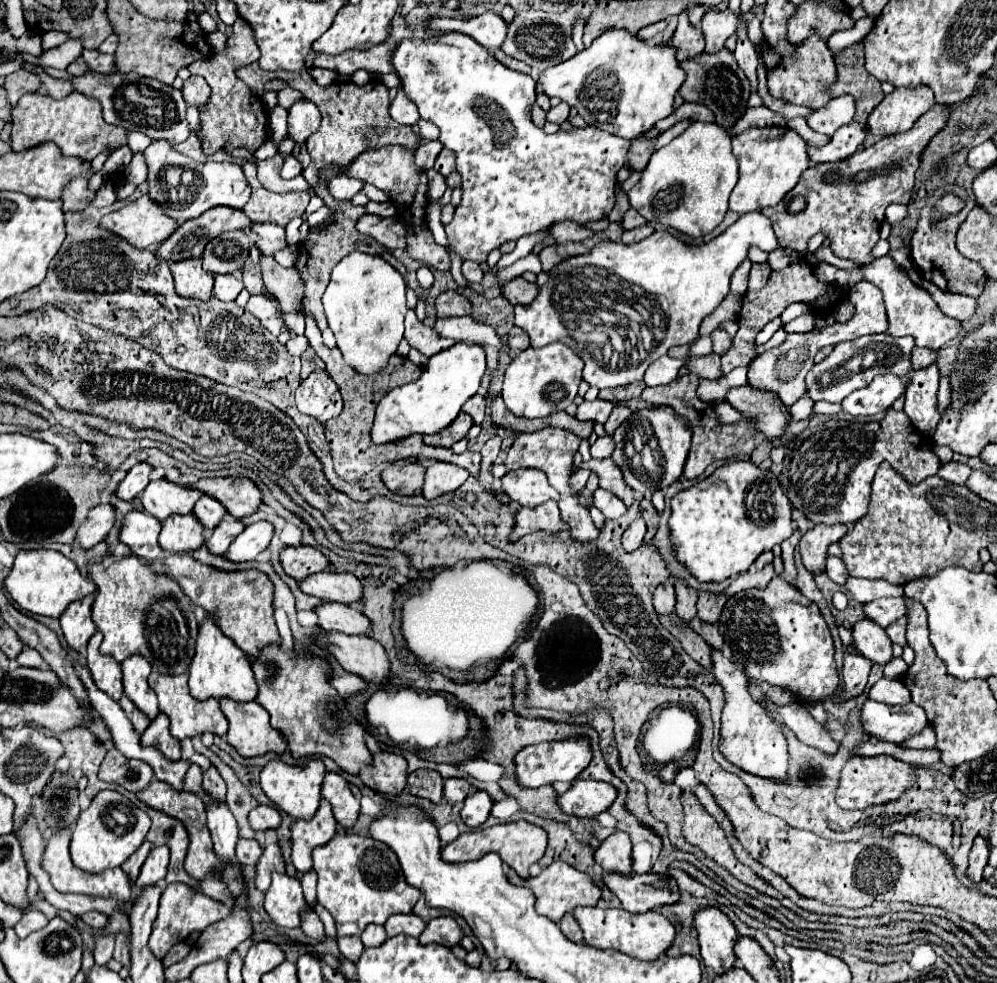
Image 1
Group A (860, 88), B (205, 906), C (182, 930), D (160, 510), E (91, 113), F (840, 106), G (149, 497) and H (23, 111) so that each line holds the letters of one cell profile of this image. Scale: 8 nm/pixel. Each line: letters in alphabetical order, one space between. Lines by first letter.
A
B C
D G
E H
F

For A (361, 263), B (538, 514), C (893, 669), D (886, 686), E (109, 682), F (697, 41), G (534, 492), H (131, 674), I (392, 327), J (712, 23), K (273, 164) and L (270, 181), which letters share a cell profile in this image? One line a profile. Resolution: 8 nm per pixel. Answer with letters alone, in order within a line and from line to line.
A I
B
C
D
E
F
G
H
J
K L

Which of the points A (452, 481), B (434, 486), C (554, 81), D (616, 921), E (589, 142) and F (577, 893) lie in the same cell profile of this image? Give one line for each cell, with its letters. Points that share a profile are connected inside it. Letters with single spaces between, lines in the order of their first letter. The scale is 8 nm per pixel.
A B
C
D
E
F

